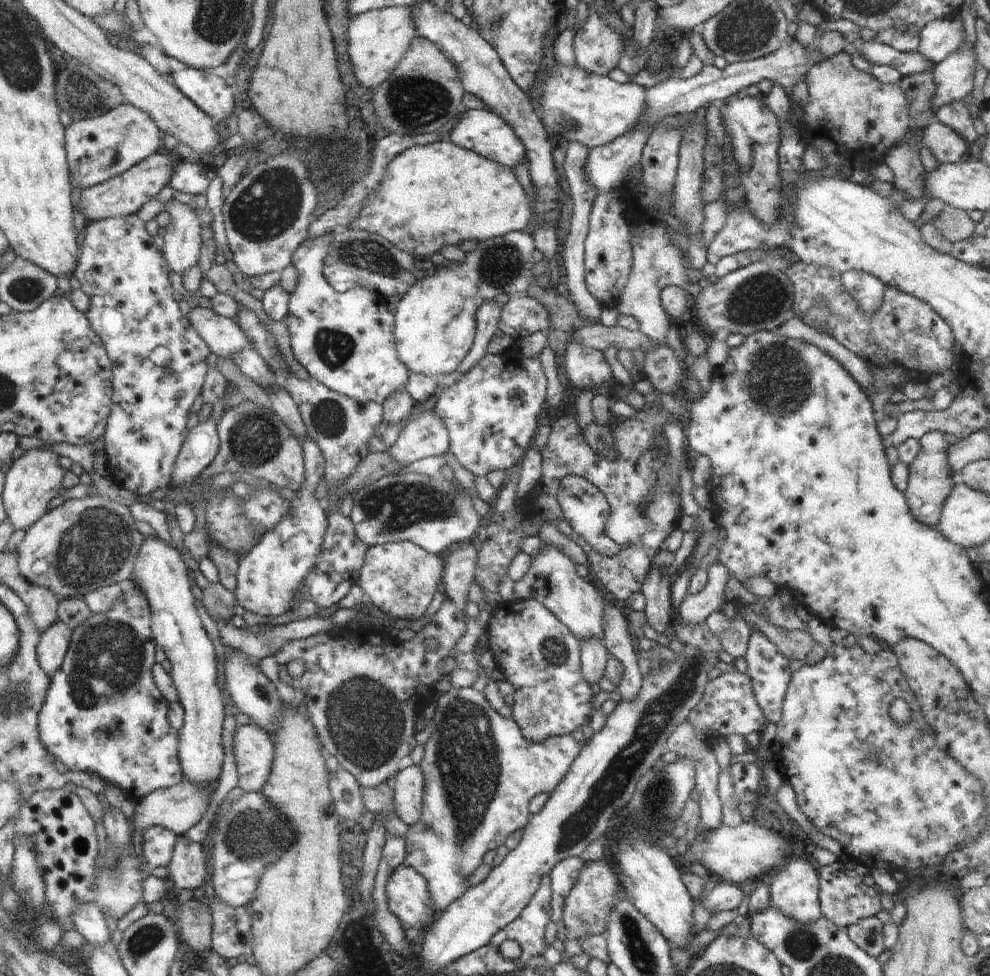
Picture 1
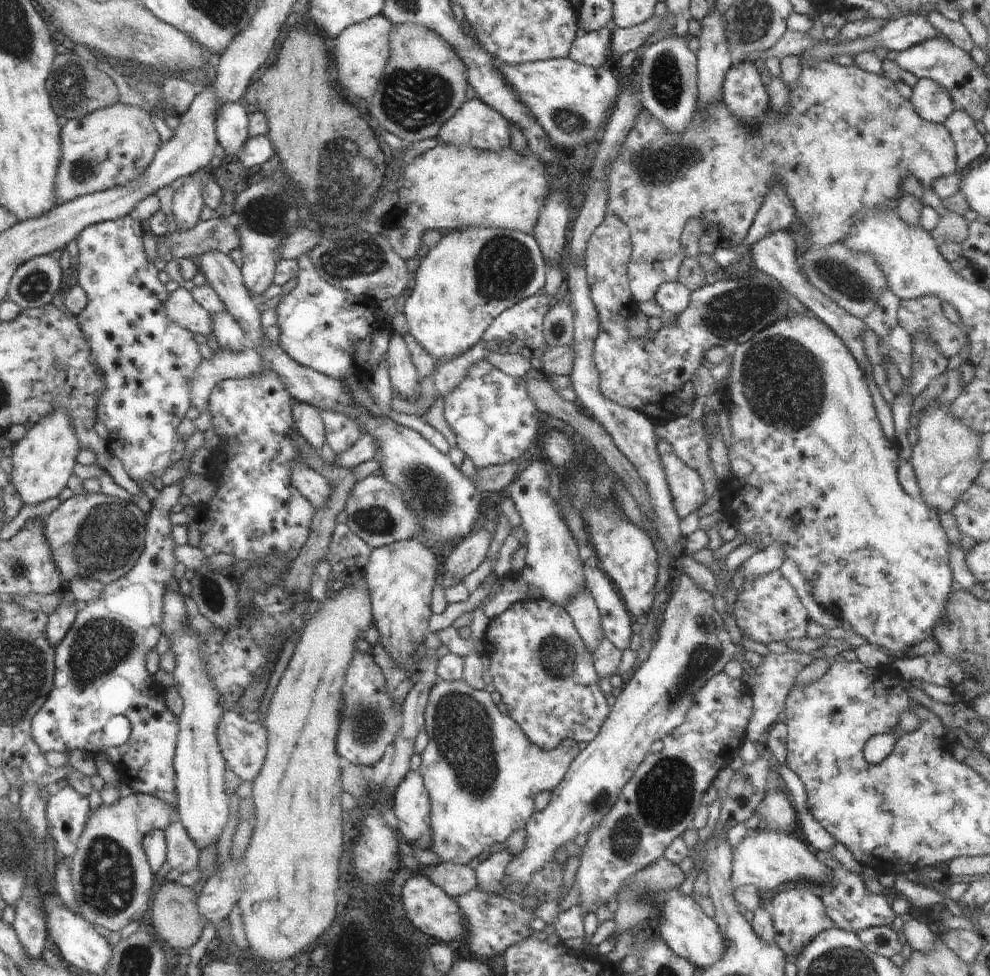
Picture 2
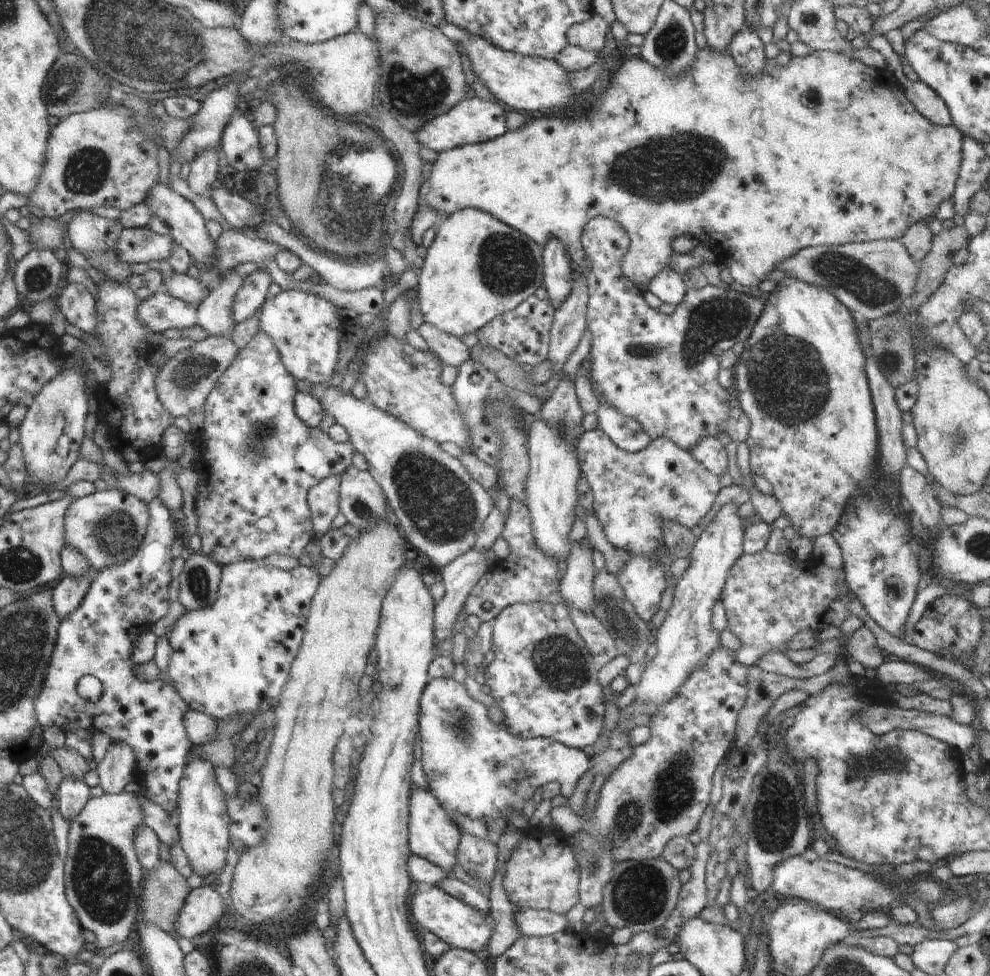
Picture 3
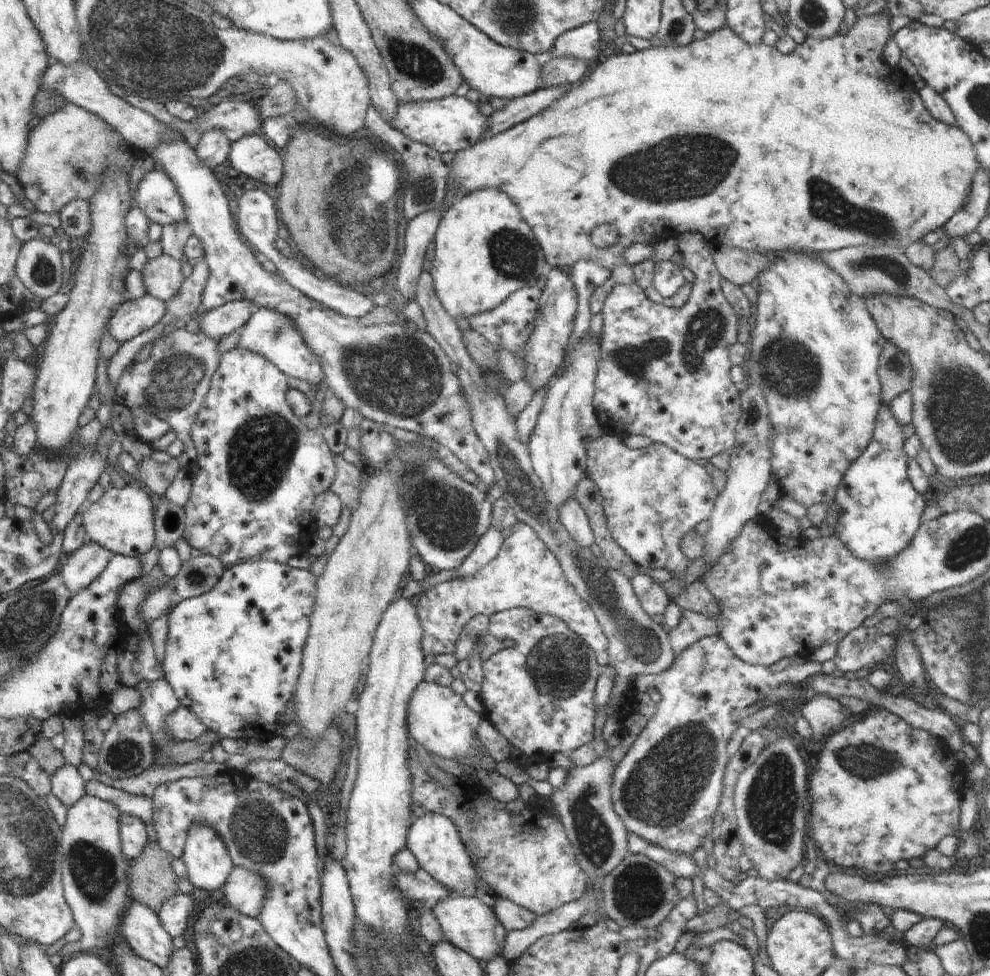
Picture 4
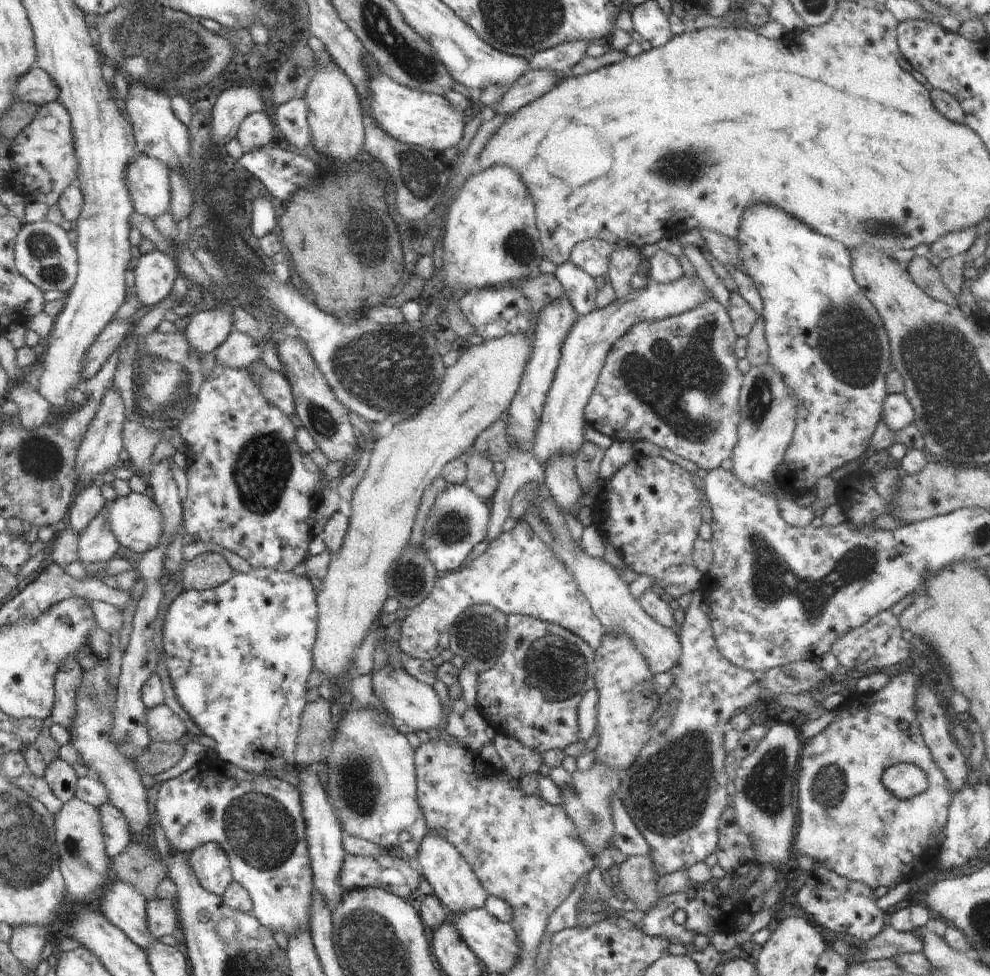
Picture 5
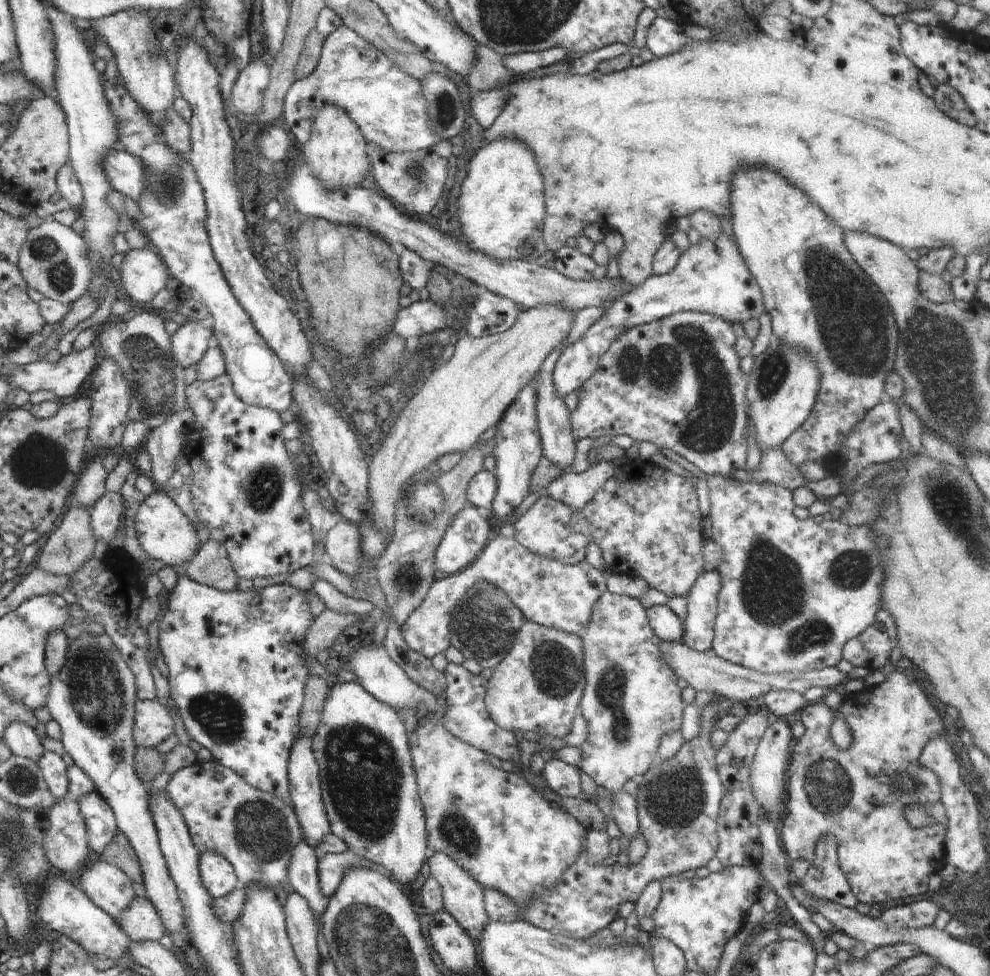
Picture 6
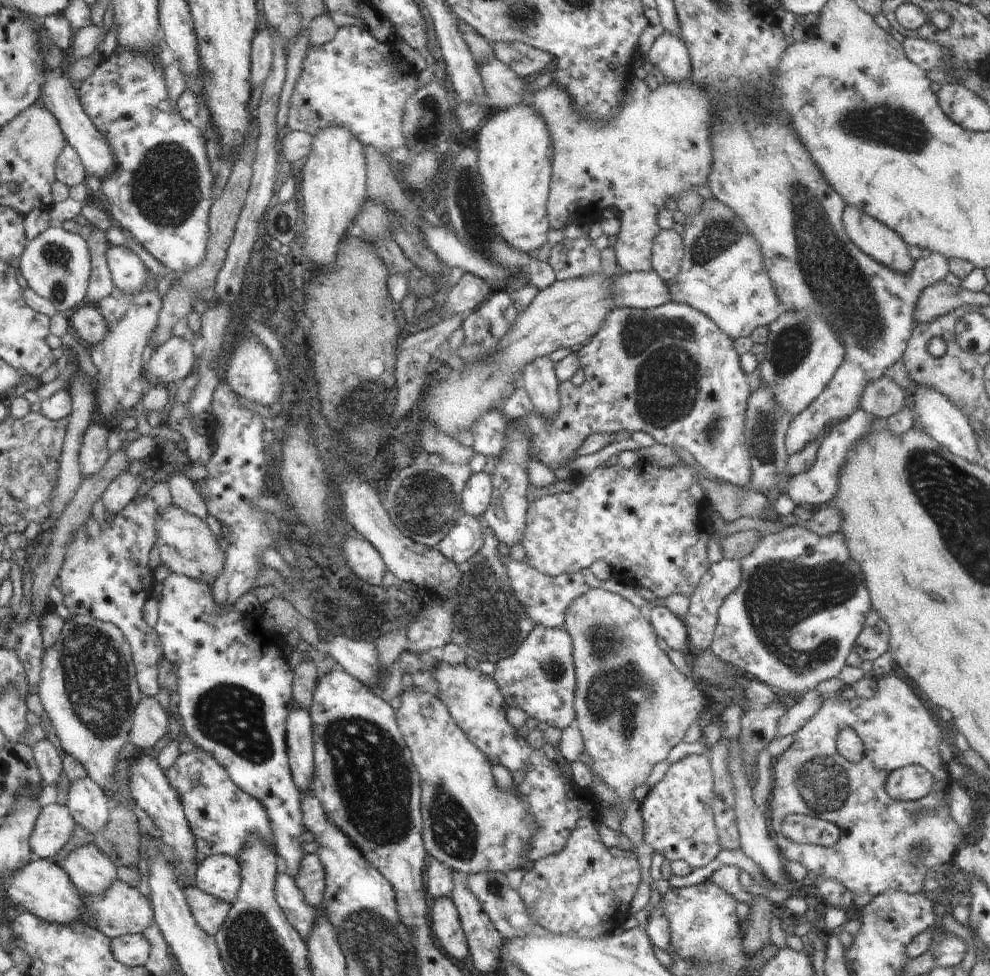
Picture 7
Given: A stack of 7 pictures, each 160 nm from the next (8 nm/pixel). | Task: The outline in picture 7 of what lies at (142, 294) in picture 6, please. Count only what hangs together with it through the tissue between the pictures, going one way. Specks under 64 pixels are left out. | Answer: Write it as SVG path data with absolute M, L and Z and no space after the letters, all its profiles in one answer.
M108 244L105 257L114 286L125 293L139 291L151 276L142 259L124 245Z

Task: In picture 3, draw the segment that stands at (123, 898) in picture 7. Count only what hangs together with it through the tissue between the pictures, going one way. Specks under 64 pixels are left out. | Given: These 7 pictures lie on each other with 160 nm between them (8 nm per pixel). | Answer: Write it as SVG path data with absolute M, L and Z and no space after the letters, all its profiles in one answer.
M212 886L191 890L175 920L175 933L191 939L217 926L226 909L225 901Z

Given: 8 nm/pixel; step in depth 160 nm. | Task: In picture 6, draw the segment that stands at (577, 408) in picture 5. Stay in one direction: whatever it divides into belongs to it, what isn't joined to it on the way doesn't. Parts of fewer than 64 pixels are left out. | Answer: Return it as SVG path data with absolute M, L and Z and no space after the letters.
M720 233L712 238L702 237L697 244L688 246L679 256L677 265L669 273L649 276L640 286L630 288L625 295L612 303L607 312L591 325L584 337L561 352L553 374L556 392L564 399L570 392L580 390L586 380L594 374L602 354L609 349L613 340L617 339L623 330L684 311L708 313L720 317L730 324L733 322L744 324L748 319L758 319L759 316L766 313L758 281L750 272L735 239L726 233Z

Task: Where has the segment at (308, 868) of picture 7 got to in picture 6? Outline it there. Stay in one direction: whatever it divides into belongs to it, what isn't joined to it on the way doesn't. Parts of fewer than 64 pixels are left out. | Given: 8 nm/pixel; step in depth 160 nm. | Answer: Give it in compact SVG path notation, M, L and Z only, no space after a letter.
M347 848L343 853L328 853L318 859L318 880L322 894L325 897L330 897L338 888L344 872L358 867L378 871L380 874L390 878L389 874L381 866L359 857Z

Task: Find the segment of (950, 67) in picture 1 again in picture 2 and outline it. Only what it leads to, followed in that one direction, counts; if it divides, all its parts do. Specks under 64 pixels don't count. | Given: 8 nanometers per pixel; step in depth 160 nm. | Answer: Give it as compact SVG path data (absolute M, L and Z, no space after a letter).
M920 79L913 86L909 101L920 118L933 123L942 123L955 111L955 104L943 86L928 79Z

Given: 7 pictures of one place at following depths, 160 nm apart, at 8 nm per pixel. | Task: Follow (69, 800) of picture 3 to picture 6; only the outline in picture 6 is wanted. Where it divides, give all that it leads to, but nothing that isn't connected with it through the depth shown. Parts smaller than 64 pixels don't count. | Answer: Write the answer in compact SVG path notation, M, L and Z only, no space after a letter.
M45 750L38 758L36 764L40 767L42 776L49 791L55 799L66 797L69 794L69 780L67 767L59 754Z

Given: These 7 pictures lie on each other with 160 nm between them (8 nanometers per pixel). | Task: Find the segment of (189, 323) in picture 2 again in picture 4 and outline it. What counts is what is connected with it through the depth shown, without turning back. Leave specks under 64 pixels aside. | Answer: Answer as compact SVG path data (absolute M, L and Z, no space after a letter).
M148 294L124 301L109 318L108 332L116 342L122 344L156 326L166 312L166 302Z

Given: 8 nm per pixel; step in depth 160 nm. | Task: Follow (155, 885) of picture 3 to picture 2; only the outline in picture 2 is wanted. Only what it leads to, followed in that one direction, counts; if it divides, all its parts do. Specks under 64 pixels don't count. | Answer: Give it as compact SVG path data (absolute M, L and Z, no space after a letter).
M167 881L159 886L152 897L150 914L154 933L160 940L168 942L174 949L187 948L196 944L205 925L197 907L197 894L190 887L185 887L177 881Z

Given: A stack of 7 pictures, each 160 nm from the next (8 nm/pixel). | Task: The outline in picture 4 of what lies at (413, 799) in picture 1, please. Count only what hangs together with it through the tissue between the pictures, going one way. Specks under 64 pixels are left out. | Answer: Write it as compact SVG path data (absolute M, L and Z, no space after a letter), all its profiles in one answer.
M434 812L414 818L409 829L406 848L414 854L420 869L436 878L442 886L446 886L451 896L476 897L476 884L474 884L476 872L471 865L466 846L463 846L462 836L450 818Z

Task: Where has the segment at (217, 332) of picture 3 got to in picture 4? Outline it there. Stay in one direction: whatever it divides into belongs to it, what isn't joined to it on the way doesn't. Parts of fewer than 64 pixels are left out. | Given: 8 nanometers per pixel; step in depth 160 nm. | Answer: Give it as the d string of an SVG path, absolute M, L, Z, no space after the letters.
M178 138L172 142L164 142L150 150L154 162L162 168L170 180L174 183L182 204L186 206L186 221L190 231L204 246L202 259L208 264L210 274L208 284L201 296L200 313L210 312L215 308L221 308L230 301L238 301L241 298L251 298L256 306L274 308L294 320L298 326L300 336L308 344L310 352L318 358L318 364L323 372L324 384L328 384L330 394L336 395L345 408L354 408L364 419L383 425L410 430L414 434L428 437L439 443L445 452L455 454L469 469L479 478L478 487L487 491L495 484L495 474L492 470L488 451L476 434L473 427L471 412L463 394L459 378L450 369L451 360L446 356L442 347L430 336L427 331L420 332L417 327L400 326L398 323L373 326L363 326L356 318L345 317L338 311L325 308L314 299L304 296L293 286L290 286L277 272L266 271L257 257L255 257L236 234L236 228L232 220L232 209L225 190L220 186L215 174L202 166L194 148L190 148L185 138Z

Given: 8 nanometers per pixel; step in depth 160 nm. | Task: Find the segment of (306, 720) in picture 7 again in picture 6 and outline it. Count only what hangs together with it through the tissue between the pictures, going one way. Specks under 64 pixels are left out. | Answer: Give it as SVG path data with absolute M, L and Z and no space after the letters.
M298 736L290 749L287 771L289 774L289 791L293 811L296 813L299 825L303 830L304 840L315 850L318 841L326 840L325 836L331 832L328 815L321 797L320 769L312 750L313 739Z

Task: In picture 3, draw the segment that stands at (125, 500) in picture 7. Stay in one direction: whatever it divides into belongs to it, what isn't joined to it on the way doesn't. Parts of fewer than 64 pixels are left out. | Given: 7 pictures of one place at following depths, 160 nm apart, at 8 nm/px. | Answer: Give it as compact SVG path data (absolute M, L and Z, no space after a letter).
M90 569L78 576L65 575L53 589L53 603L59 619L67 617L81 605L85 593L93 581L95 571Z

